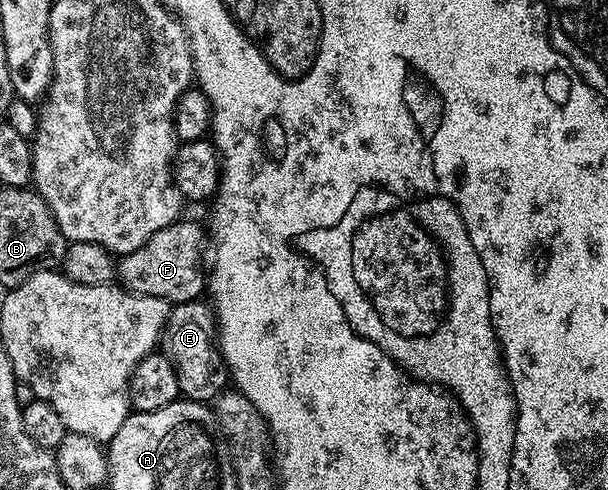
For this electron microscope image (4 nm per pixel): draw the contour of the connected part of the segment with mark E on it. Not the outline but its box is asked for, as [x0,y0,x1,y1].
[162,300,230,403]

